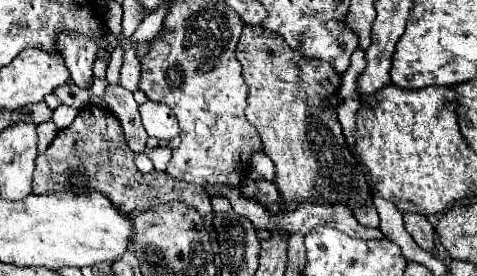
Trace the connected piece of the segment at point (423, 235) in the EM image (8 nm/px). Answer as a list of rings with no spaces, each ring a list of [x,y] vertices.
[[[406,212],[404,214],[404,226],[422,250],[426,250],[426,252],[434,250],[434,228],[424,216],[414,214],[414,212]]]

